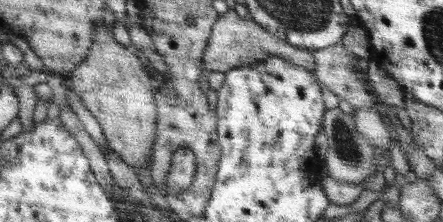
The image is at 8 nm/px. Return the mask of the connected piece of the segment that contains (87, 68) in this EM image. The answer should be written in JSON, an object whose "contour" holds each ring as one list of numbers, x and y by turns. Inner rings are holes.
{"contour":[[103,24,97,25,93,45,86,58,71,73,72,91,81,97,84,107,101,125,110,149,134,171,144,171,150,147,156,143,156,105,152,81,142,69,138,57,116,43],[140,115,140,119,138,119]]}

